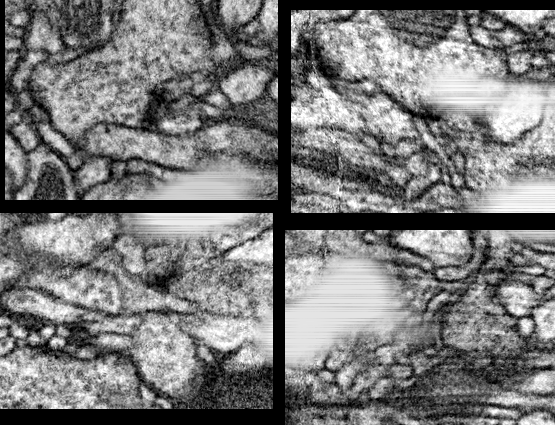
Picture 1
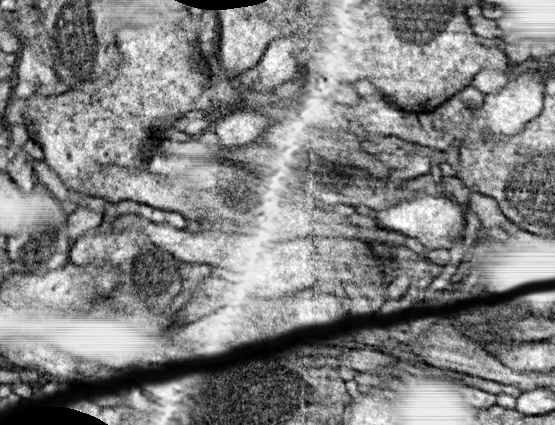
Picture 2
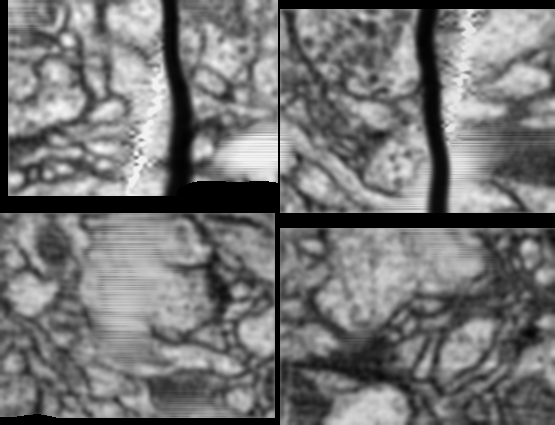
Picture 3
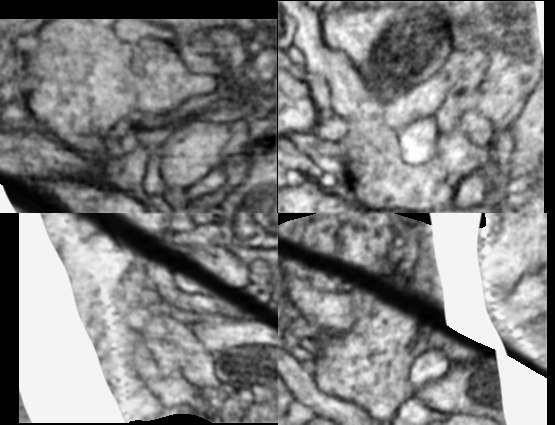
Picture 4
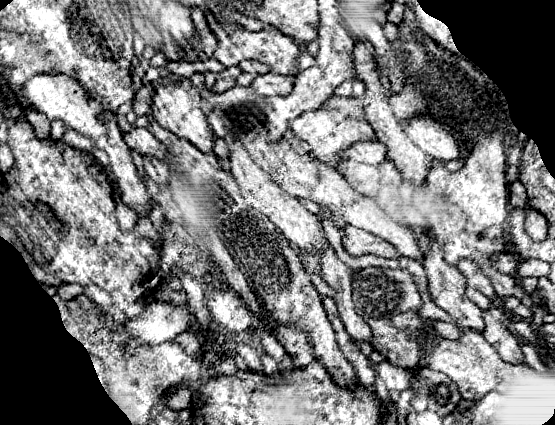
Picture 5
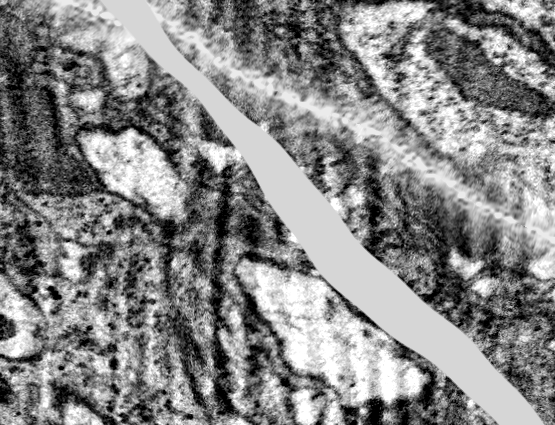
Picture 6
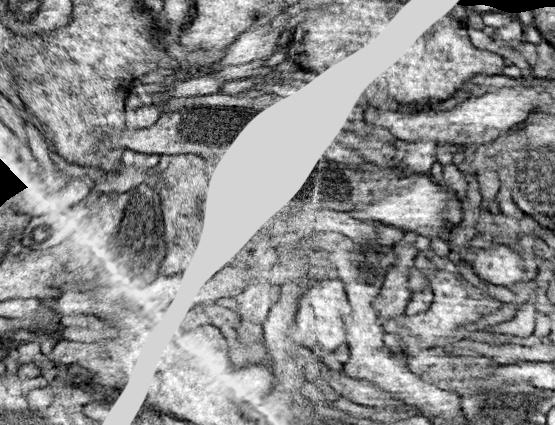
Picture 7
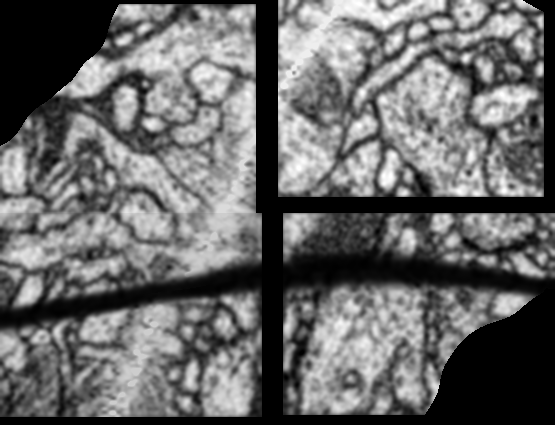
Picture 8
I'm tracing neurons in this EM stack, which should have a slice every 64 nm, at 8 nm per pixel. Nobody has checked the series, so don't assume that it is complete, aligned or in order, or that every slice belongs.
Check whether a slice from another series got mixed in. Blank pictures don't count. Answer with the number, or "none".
6

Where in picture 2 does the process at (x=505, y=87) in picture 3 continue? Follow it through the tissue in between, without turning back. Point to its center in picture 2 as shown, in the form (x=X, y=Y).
(x=279, y=65)

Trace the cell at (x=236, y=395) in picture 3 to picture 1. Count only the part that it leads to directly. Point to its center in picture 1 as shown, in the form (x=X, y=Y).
(x=540, y=422)

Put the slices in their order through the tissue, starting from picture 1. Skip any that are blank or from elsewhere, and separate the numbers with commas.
1, 2, 5, 7, 8, 4, 3

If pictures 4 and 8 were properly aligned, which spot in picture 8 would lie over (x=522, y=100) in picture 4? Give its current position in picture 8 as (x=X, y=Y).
(x=171, y=167)

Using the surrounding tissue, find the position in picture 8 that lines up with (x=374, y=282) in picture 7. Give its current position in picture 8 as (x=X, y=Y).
(x=150, y=272)

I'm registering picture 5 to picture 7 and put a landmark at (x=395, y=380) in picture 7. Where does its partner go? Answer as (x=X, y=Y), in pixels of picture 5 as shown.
(x=334, y=38)

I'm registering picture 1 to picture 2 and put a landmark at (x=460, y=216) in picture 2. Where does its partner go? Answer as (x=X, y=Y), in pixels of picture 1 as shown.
(x=467, y=235)

